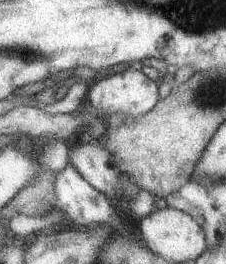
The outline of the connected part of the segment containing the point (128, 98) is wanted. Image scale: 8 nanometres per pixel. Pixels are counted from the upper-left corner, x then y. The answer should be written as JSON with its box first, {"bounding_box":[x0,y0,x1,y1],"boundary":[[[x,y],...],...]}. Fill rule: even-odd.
{"bounding_box":[87,69,160,117],"boundary":[[[126,69],[113,75],[99,75],[89,84],[87,95],[90,104],[96,108],[96,112],[101,116],[120,113],[137,117],[156,106],[156,103],[160,100],[158,87],[158,84],[152,81],[144,72]]]}

